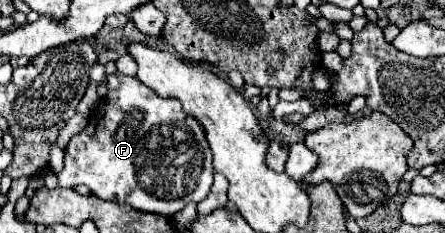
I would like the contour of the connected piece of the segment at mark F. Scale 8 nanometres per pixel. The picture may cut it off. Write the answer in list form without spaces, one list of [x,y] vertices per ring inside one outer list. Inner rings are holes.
[[[113,73],[109,75],[107,87],[109,93],[101,101],[99,113],[95,105],[87,127],[77,133],[65,147],[65,167],[57,175],[58,186],[71,188],[83,183],[91,189],[93,195],[101,199],[125,203],[137,211],[159,213],[169,217],[181,211],[191,201],[203,201],[211,189],[211,179],[215,171],[211,165],[211,151],[201,131],[201,125],[181,111],[181,103],[177,103],[177,99],[161,99],[137,77]]]

